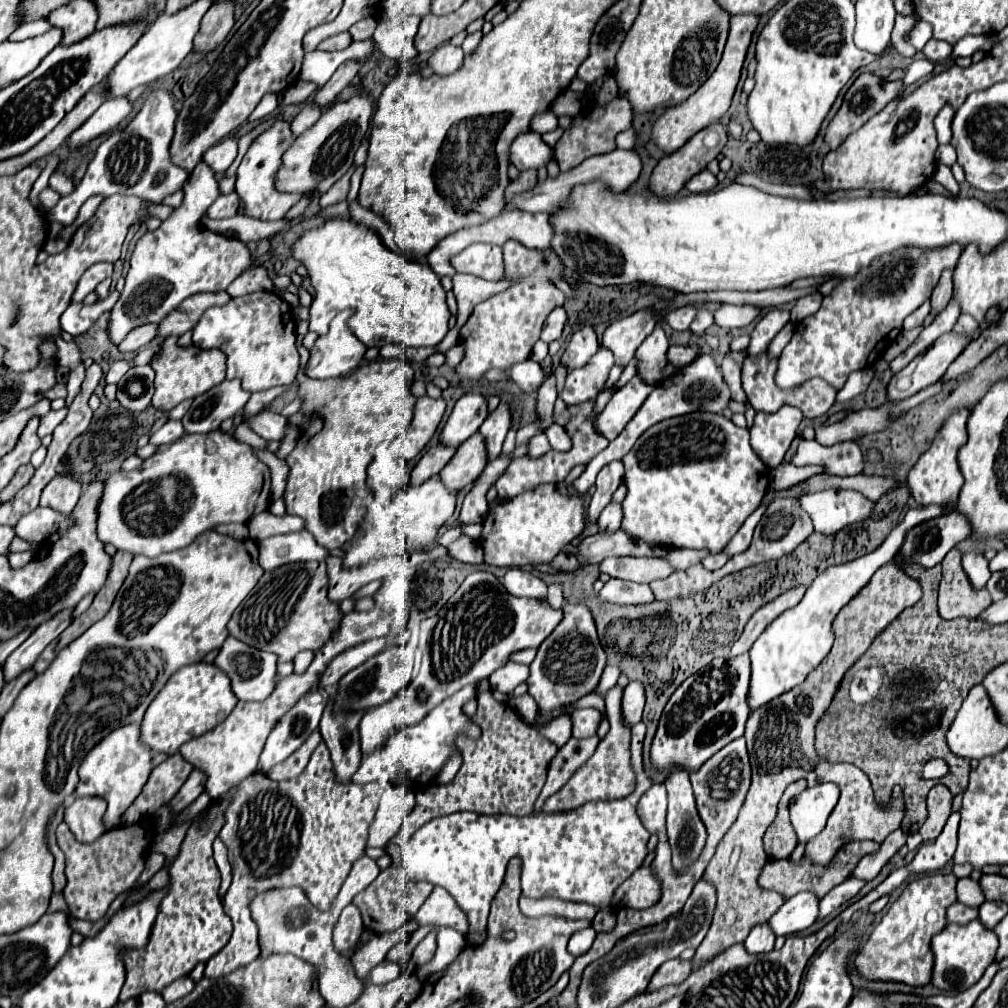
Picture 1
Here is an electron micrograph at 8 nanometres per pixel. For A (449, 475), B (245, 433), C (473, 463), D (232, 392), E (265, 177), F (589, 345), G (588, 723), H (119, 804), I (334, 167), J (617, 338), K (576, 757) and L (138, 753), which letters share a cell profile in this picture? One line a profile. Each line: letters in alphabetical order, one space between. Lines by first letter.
A C
B
D
E
F
G
H L
I
J
K

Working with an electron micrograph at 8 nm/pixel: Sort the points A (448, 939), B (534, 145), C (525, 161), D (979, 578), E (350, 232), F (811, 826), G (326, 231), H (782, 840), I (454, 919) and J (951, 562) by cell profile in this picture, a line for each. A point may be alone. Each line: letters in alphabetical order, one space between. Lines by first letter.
A
B C
D
E G
F
H
I
J

